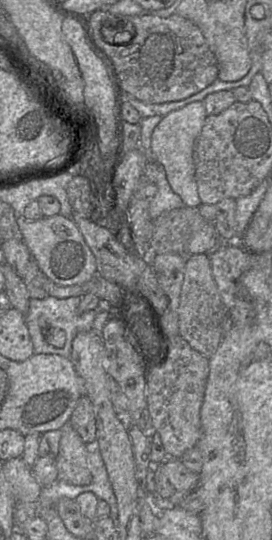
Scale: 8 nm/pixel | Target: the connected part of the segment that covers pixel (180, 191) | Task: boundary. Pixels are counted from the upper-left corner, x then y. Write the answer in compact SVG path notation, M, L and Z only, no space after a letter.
M203 101L193 102L163 117L152 134L152 156L163 167L172 191L181 198L184 207L198 208L202 204L197 190L194 149L207 117Z

